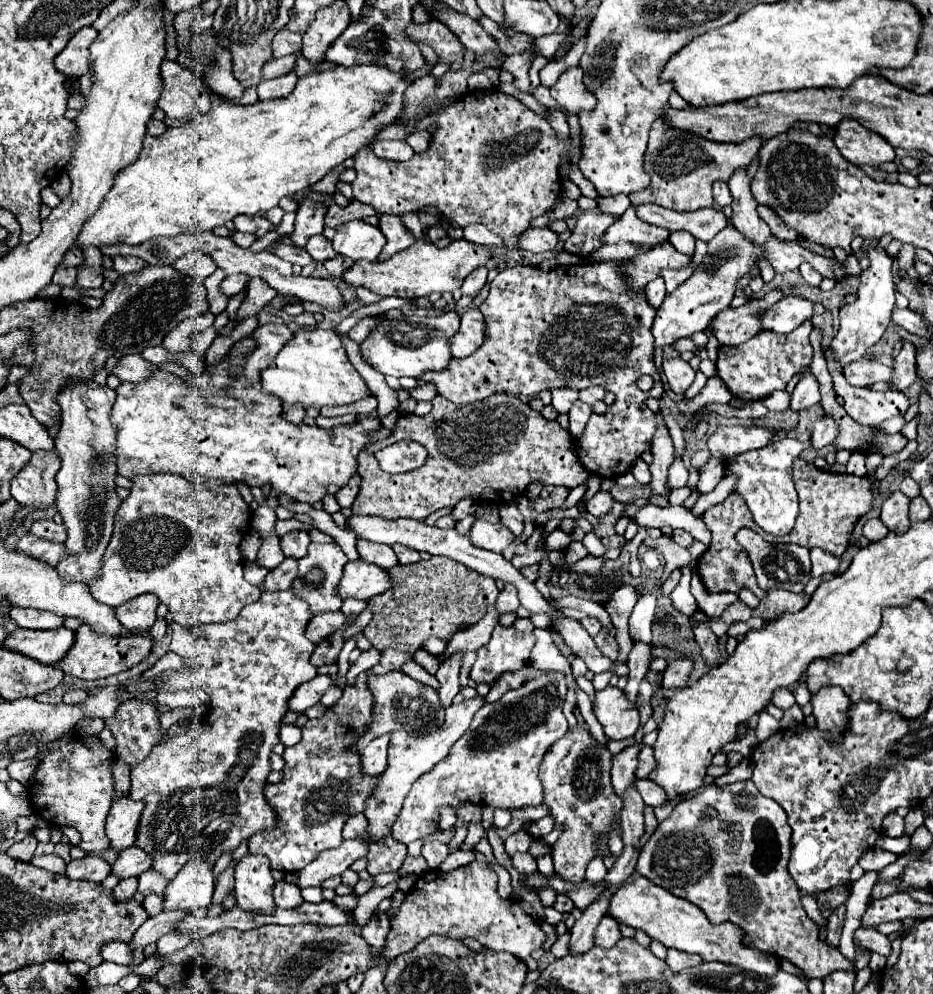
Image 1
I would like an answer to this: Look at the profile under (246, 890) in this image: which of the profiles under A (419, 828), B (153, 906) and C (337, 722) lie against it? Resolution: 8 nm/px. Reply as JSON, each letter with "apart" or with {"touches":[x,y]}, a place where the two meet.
{"A":"apart","B":"apart","C":{"touches":[263,855]}}

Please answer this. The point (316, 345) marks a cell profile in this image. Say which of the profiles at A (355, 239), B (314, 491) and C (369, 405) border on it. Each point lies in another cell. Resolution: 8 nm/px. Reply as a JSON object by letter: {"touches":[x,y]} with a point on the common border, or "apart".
{"A":"apart","B":{"touches":[268,367]},"C":{"touches":[354,401]}}

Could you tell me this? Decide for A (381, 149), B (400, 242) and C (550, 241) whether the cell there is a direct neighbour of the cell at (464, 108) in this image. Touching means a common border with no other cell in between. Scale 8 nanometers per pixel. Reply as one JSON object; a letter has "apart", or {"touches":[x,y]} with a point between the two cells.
{"A":{"touches":[391,159]},"B":{"touches":[391,214]},"C":{"touches":[520,236]}}

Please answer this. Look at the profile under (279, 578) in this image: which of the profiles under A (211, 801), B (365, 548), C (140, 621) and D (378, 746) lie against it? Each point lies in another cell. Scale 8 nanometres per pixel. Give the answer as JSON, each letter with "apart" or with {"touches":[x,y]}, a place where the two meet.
{"A":{"touches":[277,591]},"B":"apart","C":"apart","D":"apart"}

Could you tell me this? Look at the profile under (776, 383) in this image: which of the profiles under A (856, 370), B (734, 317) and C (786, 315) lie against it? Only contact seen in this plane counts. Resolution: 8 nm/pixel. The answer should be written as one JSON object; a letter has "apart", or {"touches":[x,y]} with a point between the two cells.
{"A":"apart","B":{"touches":[742,341]},"C":{"touches":[787,331]}}

